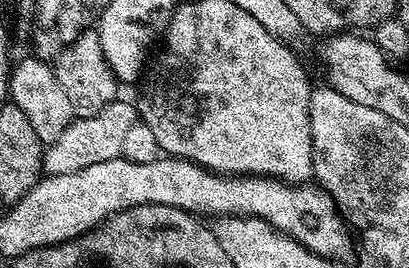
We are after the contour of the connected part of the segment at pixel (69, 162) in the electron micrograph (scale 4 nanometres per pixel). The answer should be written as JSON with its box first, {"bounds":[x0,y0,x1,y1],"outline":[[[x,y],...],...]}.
{"bounds":[43,98,137,176],"outline":[[[116,98],[101,114],[89,118],[76,118],[56,141],[46,145],[43,153],[43,171],[48,176],[73,174],[73,170],[85,170],[96,162],[109,162],[121,157],[121,145],[134,124],[137,123],[137,108],[124,98]]]}

